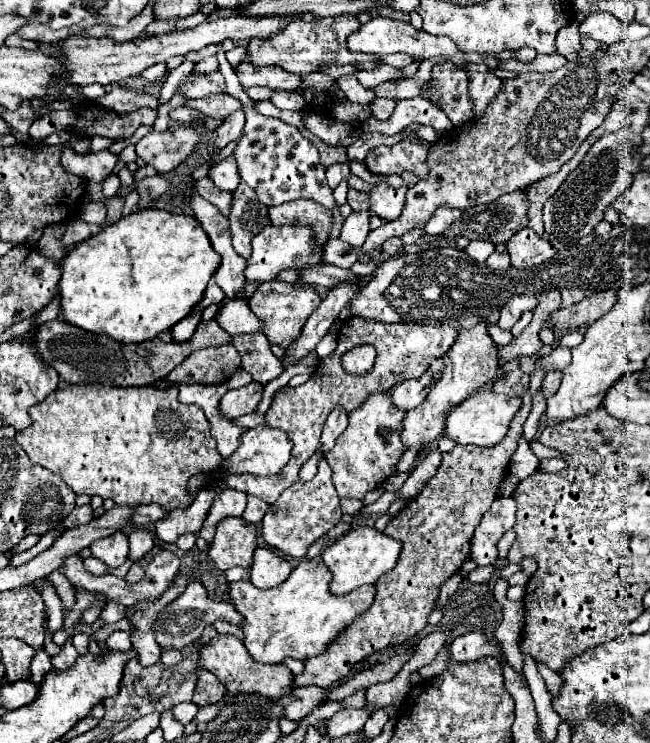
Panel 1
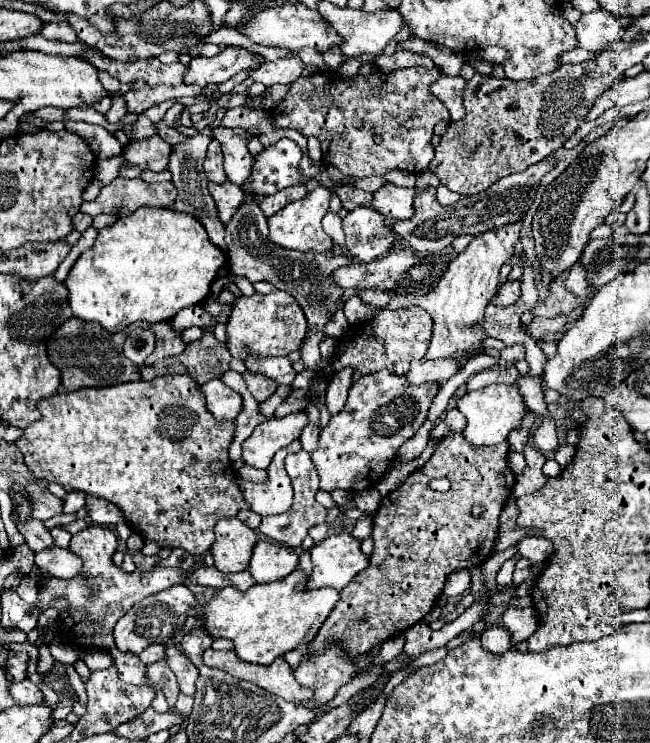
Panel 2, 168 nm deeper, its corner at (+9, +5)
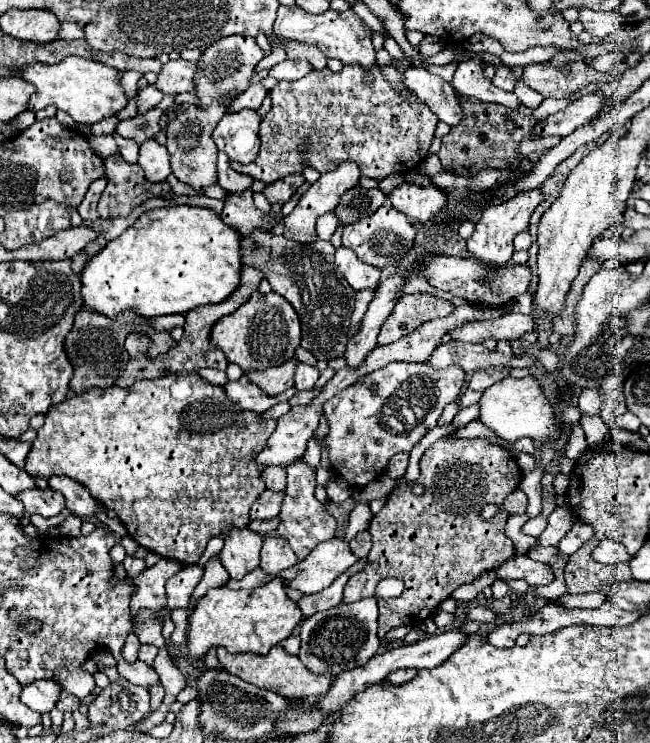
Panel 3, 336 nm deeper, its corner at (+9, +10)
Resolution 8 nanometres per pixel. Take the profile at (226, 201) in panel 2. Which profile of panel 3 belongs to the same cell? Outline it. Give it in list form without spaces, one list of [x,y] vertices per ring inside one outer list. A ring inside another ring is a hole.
[[[248,189],[246,193],[232,193],[226,199],[222,219],[238,229],[244,237],[250,237],[256,229],[262,231],[272,231],[272,227],[278,223],[278,213],[262,213],[252,199],[252,191]]]

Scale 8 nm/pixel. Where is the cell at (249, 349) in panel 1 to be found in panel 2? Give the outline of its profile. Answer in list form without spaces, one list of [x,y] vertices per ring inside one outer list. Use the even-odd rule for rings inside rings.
[[[250,354],[250,358],[246,358],[246,370],[250,370],[252,374],[262,374],[278,384],[290,386],[292,378],[296,376],[296,372],[292,370],[292,362],[288,358],[256,358]]]

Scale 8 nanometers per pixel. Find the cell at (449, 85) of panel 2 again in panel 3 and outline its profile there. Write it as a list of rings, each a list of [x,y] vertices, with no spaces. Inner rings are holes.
[[[412,65],[404,71],[404,85],[446,125],[458,125],[464,119],[454,87],[442,77]]]

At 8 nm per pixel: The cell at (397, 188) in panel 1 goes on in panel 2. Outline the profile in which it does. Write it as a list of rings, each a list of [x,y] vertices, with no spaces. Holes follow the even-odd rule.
[[[386,182],[380,190],[374,192],[370,208],[380,212],[386,220],[400,218],[406,220],[414,214],[414,188],[400,188],[392,182]]]

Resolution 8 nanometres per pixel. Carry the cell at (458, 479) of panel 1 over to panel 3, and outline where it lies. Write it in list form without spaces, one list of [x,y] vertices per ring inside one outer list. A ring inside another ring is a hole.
[[[442,439],[436,441],[420,459],[420,475],[416,483],[424,485],[424,495],[414,495],[412,485],[404,483],[398,485],[384,509],[374,515],[368,533],[372,535],[372,549],[368,555],[368,563],[362,571],[352,575],[344,587],[344,603],[364,599],[364,597],[374,597],[378,581],[384,577],[398,577],[404,581],[404,591],[398,599],[378,599],[378,609],[380,609],[380,619],[378,619],[378,635],[384,637],[390,629],[400,627],[400,625],[418,625],[426,621],[438,605],[452,595],[454,589],[460,585],[472,583],[474,579],[480,577],[480,573],[486,571],[496,571],[502,563],[514,557],[514,545],[506,537],[504,527],[510,517],[508,511],[498,511],[494,519],[482,519],[480,509],[486,503],[502,505],[508,493],[512,493],[522,479],[522,469],[516,463],[516,457],[506,451],[504,447],[490,445],[484,439]]]

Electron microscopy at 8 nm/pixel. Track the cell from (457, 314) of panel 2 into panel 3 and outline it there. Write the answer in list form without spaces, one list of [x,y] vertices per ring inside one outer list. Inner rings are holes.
[[[532,189],[532,191],[522,191],[522,193],[516,193],[516,197],[508,199],[508,201],[502,201],[498,205],[490,205],[480,221],[476,223],[476,231],[472,233],[472,237],[468,239],[468,251],[480,259],[482,263],[490,263],[492,267],[502,267],[510,261],[512,253],[514,253],[514,237],[516,233],[528,229],[528,223],[530,223],[530,217],[534,213],[534,209],[538,207],[538,203],[544,201],[544,193],[540,189]]]

